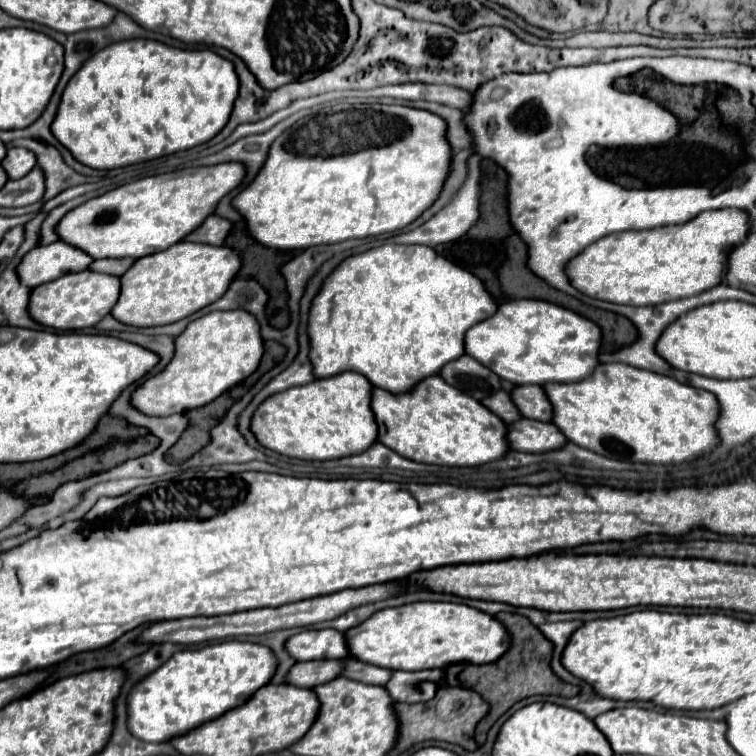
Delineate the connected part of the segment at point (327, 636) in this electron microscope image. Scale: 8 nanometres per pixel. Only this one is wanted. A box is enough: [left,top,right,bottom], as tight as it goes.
[286,629,350,661]

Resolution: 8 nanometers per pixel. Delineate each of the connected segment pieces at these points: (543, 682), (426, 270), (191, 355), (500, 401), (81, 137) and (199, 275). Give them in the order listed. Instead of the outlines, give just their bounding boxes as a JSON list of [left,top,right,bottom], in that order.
[[446,613,580,743],[308,243,496,393],[130,311,264,415],[482,389,522,423],[52,39,238,169],[110,215,240,327]]

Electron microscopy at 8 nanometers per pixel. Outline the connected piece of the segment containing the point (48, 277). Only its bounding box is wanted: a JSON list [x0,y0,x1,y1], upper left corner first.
[18,241,92,289]

